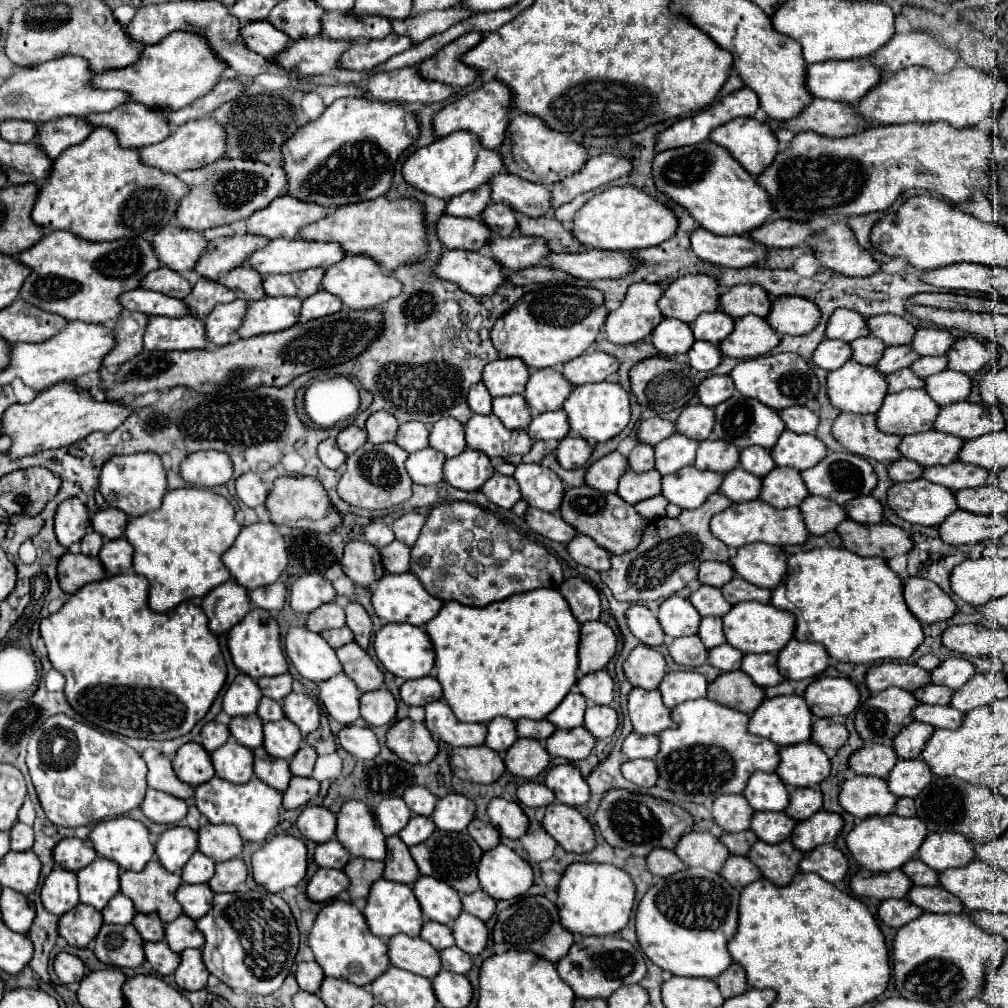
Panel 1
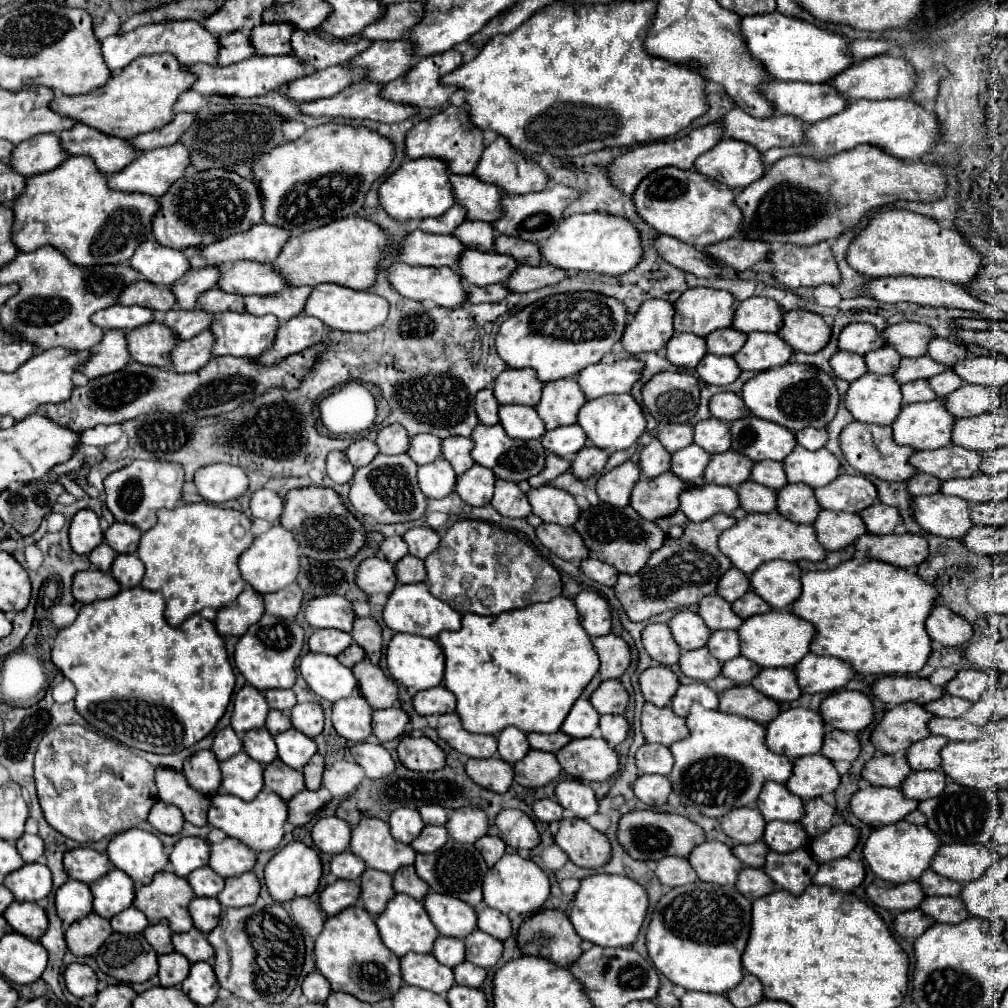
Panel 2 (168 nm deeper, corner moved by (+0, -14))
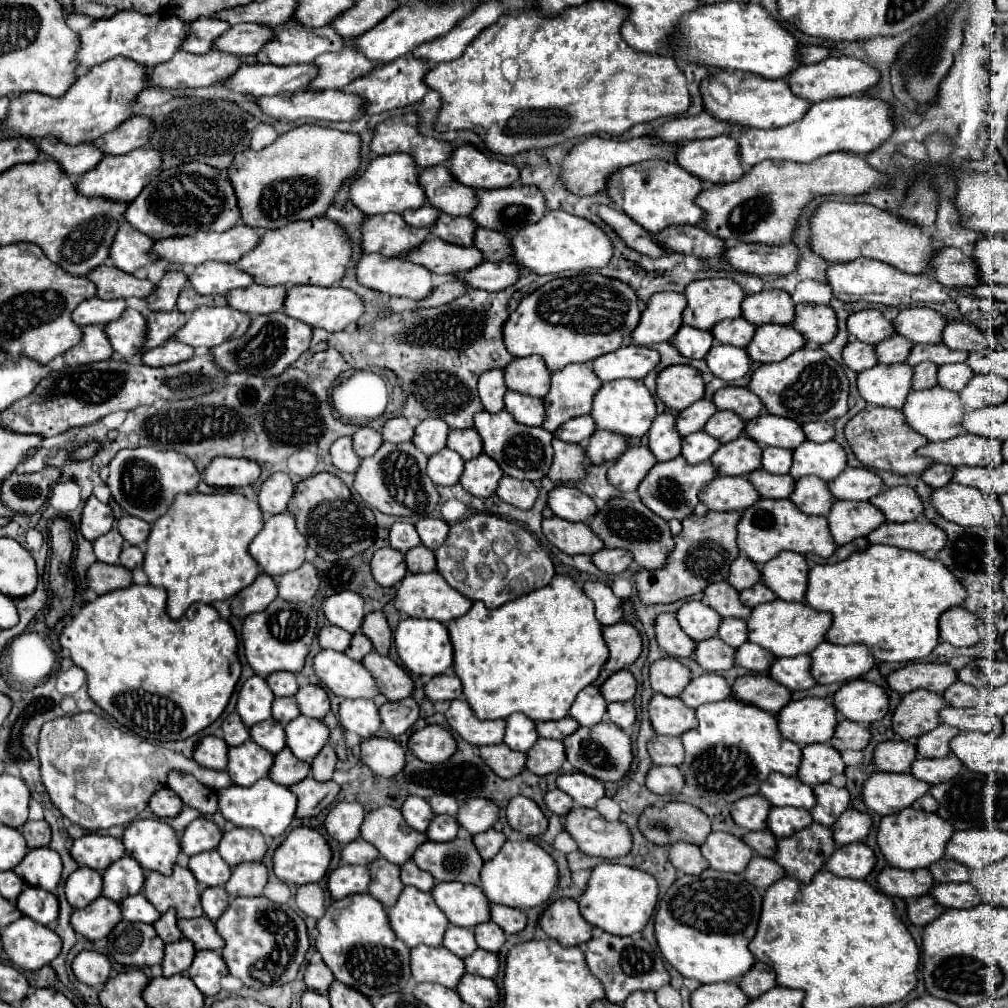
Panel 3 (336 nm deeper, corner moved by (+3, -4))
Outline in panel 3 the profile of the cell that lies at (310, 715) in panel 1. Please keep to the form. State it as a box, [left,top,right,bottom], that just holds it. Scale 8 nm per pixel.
[295,684,329,720]

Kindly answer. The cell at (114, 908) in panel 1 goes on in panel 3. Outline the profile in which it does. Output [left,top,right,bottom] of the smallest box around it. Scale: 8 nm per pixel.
[119,894,161,924]

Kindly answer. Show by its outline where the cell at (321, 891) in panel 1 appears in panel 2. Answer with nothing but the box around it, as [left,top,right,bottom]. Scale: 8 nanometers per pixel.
[320,880,360,916]

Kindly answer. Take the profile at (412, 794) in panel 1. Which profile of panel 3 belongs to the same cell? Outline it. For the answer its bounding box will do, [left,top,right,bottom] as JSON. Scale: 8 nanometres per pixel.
[429,796,459,816]

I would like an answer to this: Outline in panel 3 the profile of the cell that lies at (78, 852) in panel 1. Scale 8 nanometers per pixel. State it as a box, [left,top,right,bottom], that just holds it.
[71,834,125,872]

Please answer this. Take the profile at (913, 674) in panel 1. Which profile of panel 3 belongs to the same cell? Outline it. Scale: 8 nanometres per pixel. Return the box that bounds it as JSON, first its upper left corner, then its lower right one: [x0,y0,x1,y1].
[885,664,957,694]

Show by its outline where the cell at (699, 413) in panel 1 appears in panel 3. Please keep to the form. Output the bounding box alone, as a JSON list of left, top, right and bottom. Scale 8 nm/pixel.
[703,412,745,444]

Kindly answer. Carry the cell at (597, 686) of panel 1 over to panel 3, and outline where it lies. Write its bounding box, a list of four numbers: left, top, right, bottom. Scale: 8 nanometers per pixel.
[599,670,637,702]

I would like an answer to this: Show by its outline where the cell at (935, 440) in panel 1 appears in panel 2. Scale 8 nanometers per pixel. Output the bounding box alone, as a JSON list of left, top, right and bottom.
[910,444,982,480]

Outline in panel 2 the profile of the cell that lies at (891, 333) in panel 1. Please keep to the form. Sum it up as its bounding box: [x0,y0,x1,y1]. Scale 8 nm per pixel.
[882,322,934,358]

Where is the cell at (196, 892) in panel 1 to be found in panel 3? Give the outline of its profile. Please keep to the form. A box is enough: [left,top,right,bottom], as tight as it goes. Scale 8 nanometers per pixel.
[201,886,229,920]

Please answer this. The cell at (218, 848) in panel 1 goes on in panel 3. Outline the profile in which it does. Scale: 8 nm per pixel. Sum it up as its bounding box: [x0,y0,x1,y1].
[217,828,267,866]

